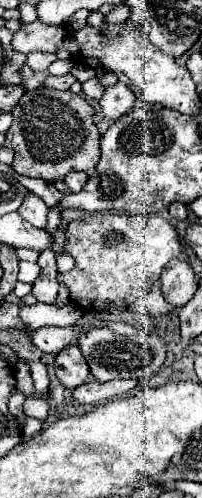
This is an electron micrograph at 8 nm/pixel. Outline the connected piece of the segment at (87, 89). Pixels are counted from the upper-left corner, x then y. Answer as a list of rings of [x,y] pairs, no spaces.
[[[92,78],[92,80],[88,80],[88,82],[82,84],[82,92],[84,92],[88,98],[96,98],[96,100],[100,100],[104,88],[102,88],[102,84],[100,84],[98,78]]]

